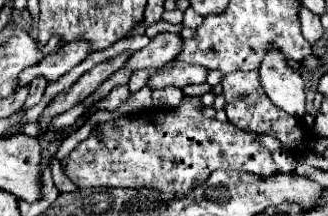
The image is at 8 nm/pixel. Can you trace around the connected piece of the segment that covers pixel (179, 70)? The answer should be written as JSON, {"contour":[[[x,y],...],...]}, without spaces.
{"contour":[[[176,61],[174,69],[170,69],[170,71],[156,71],[150,77],[148,85],[152,89],[160,89],[160,87],[166,87],[166,85],[174,85],[174,87],[184,89],[190,83],[204,83],[206,75],[208,75],[208,69],[202,69],[200,65],[188,65],[188,63]]]}

